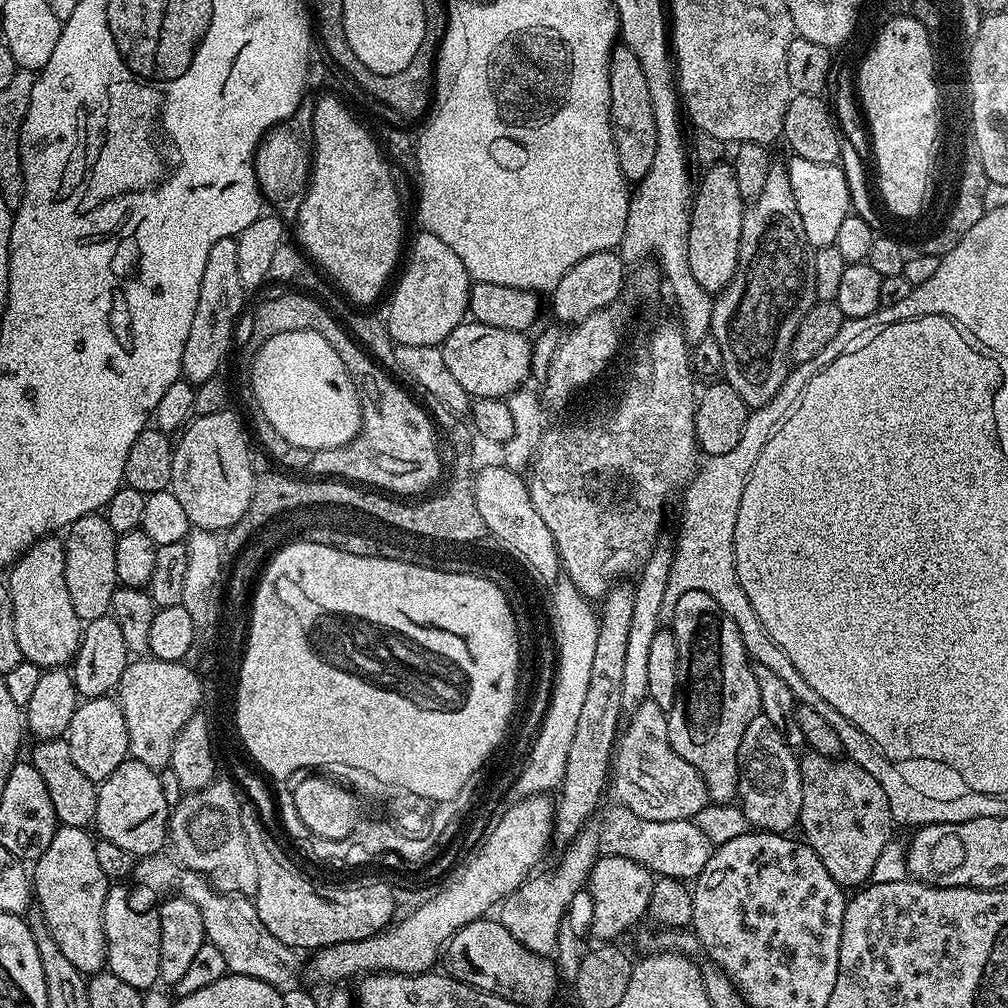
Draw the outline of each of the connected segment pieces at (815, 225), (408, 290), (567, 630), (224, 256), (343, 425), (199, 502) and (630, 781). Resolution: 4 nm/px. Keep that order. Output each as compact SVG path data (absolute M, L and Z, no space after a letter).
M792 156L789 161L786 167L790 190L794 192L794 202L798 205L802 230L806 230L809 245L813 249L835 245L842 221L853 211L852 192L848 189L847 174L840 169L839 163L810 162L801 156Z
M420 230L412 240L412 249L407 249L406 263L391 289L392 301L388 304L388 316L386 315L386 327L388 333L392 335L396 344L406 346L439 346L443 344L445 338L460 324L465 323L468 316L468 289L470 287L470 277L466 266L462 266L462 258L442 242L442 238L434 238L434 234Z
M567 578L557 580L551 592L550 635L555 640L555 680L552 681L552 694L544 720L534 736L536 741L528 752L528 761L525 762L524 768L519 769L519 776L514 785L515 795L520 798L551 793L559 789L560 783L564 781L566 758L570 755L570 742L574 742L574 730L578 727L578 717L586 698L586 690L590 690L590 669L594 663L594 646L598 646L600 617L593 601L583 596Z
M222 238L210 246L210 254L206 257L206 271L202 274L202 286L198 290L198 310L194 310L194 322L190 322L190 338L186 338L186 350L182 350L183 379L195 386L206 382L206 378L217 375L221 371L224 359L232 348L232 331L236 328L236 319L244 308L246 289L242 286L242 278L238 278L238 246L233 238Z
M310 330L274 334L274 338L255 349L254 355L252 392L260 407L259 415L266 421L267 427L278 430L286 442L314 453L327 448L340 448L360 433L360 399L356 393L356 383L350 378L342 358L338 358L338 350L334 350L334 346L330 346L330 342L326 342L322 335Z
M232 410L196 416L179 433L172 450L170 490L178 498L193 529L227 533L246 514L252 494L249 491L248 457L239 415Z
M650 699L627 717L616 741L610 776L620 795L619 803L638 818L654 822L692 820L710 802L706 782L702 782L698 770L670 746L668 714Z

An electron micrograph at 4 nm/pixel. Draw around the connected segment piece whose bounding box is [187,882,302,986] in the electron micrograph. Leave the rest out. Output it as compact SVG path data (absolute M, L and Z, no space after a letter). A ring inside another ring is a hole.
M208 882L198 885L193 892L189 891L187 897L198 906L198 910L202 910L207 943L222 950L222 958L226 958L229 973L258 978L267 984L288 986L295 981L292 979L299 974L300 968L302 972L301 953L278 942L278 938L274 938L274 934L262 926L262 918L258 918L258 910L249 897L221 895Z

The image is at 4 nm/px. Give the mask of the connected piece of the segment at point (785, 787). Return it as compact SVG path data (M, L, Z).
M763 714L755 716L746 726L746 734L742 734L742 746L738 758L740 767L740 790L738 793L738 807L744 811L749 825L761 832L791 833L799 825L800 811L802 810L802 778L800 777L800 761L797 753L787 742L784 735Z

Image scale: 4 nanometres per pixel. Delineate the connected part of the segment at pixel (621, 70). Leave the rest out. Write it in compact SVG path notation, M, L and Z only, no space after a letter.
M623 42L612 49L612 64L608 68L610 78L610 126L614 146L618 154L618 166L625 180L638 182L650 174L654 162L654 150L658 150L658 126L654 126L654 106L650 106L650 90L642 75L638 58Z

